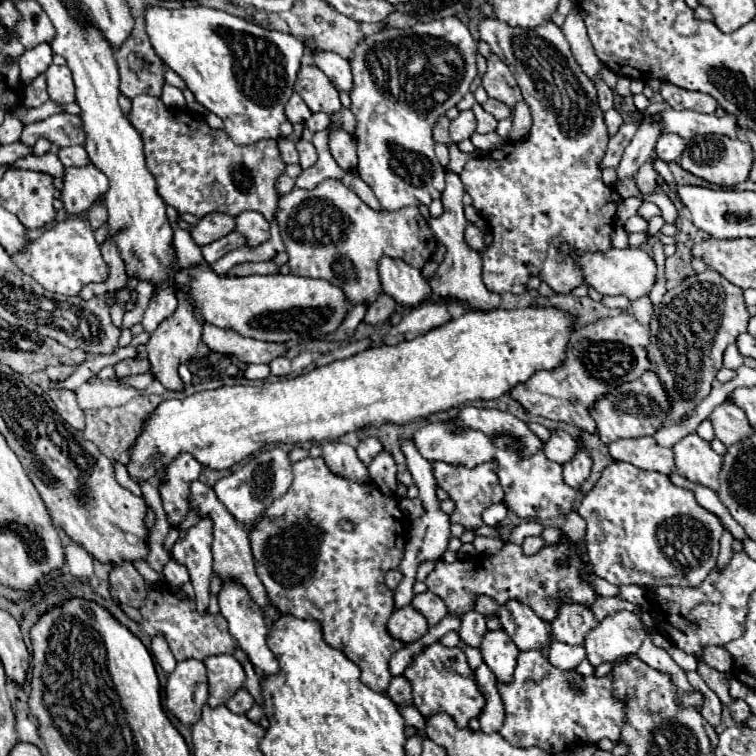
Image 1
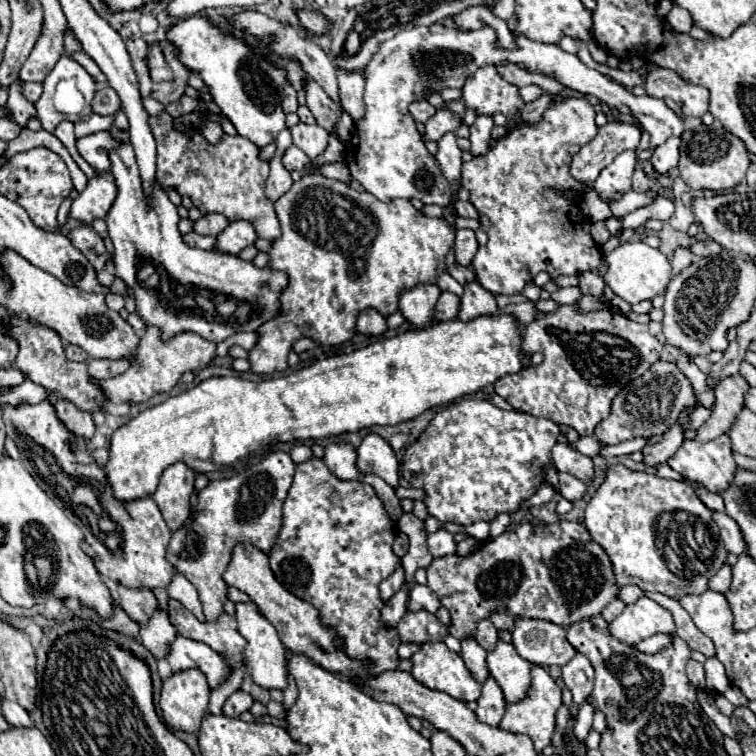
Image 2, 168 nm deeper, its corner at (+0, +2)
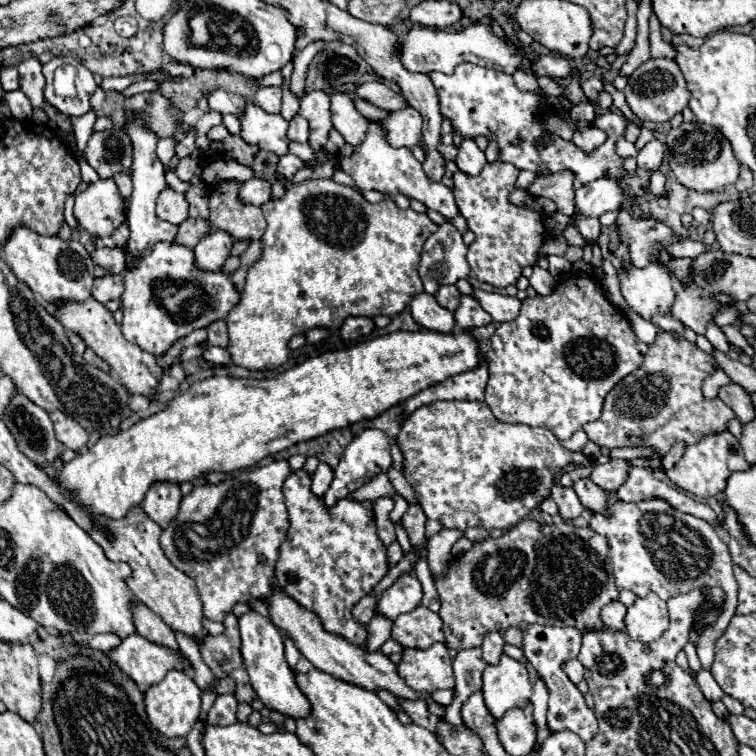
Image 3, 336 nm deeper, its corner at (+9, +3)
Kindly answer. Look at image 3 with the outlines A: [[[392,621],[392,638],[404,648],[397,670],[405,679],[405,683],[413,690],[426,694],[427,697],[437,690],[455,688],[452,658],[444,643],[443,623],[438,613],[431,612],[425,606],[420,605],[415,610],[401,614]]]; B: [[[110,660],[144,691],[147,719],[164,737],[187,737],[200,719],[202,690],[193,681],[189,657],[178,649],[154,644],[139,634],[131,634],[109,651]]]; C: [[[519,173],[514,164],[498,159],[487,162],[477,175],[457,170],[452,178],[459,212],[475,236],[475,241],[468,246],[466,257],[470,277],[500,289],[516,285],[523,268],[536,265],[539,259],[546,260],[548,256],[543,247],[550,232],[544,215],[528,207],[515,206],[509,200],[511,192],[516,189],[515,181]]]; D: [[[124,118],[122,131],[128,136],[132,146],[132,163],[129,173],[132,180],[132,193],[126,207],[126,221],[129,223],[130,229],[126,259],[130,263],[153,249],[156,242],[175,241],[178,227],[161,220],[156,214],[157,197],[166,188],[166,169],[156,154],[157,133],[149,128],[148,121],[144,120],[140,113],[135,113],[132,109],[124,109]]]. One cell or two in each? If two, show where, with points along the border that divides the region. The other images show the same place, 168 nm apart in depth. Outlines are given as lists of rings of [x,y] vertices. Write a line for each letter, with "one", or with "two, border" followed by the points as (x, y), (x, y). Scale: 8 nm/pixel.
A: two, border (443, 643), (437, 641), (429, 647), (406, 647), (404, 649)
B: two, border (190, 672), (171, 669), (158, 682), (144, 691)
C: one
D: one

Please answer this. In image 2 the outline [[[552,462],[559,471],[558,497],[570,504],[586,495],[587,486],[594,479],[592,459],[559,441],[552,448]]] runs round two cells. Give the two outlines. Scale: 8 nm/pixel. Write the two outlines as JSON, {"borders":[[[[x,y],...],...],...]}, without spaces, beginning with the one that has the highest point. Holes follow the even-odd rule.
{"borders":[[[[559,441],[552,448],[552,462],[559,472],[566,472],[585,482],[586,486],[594,479],[592,459],[569,447],[566,442]]],[[[559,472],[559,494],[558,497],[567,500],[570,504],[582,499],[586,495],[587,486],[585,482],[566,472]]]]}

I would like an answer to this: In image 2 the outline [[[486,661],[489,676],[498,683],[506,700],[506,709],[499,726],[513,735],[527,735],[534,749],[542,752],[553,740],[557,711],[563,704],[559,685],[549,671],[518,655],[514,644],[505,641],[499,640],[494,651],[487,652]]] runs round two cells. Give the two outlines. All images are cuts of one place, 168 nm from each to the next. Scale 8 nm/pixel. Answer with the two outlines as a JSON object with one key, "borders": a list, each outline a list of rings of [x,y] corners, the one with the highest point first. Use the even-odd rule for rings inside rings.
{"borders":[[[[501,640],[495,645],[494,651],[487,652],[486,661],[489,676],[492,677],[500,686],[500,689],[502,689],[506,704],[522,701],[522,698],[526,696],[531,685],[533,664],[524,659],[524,657],[521,657],[521,655],[518,655],[514,644],[506,643]]],[[[533,665],[531,685],[526,696],[518,703],[506,704],[506,709],[499,726],[513,735],[527,735],[534,744],[537,752],[542,752],[553,740],[553,731],[556,727],[557,711],[562,706],[562,691],[555,679],[538,665]]]]}

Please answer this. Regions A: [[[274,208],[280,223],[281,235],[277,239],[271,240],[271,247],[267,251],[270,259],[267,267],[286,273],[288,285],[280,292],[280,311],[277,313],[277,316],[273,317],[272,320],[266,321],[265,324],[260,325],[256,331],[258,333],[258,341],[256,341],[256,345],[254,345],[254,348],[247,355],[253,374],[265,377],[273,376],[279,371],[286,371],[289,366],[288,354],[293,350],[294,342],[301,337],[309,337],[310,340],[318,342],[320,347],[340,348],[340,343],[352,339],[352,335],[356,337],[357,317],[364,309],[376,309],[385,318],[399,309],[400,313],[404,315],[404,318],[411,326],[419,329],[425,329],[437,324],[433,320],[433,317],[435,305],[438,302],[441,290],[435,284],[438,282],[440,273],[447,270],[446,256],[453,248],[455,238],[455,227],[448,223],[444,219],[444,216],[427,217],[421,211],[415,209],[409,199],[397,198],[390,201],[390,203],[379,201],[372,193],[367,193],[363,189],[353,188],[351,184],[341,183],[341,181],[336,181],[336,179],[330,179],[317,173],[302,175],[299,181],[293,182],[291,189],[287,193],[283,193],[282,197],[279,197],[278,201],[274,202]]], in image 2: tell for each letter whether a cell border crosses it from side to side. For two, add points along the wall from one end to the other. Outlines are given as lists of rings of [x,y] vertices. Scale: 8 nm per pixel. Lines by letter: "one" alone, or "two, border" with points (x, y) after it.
A: two, border (434, 284), (424, 282), (407, 289), (398, 299), (399, 308)

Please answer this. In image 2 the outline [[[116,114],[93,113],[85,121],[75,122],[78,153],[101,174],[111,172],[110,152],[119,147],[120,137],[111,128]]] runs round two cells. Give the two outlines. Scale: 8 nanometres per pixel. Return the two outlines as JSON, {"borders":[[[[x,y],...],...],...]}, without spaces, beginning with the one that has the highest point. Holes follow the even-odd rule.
{"borders":[[[[93,113],[87,120],[75,122],[75,136],[80,139],[81,137],[92,135],[92,133],[112,131],[111,128],[115,117],[116,114],[99,115]]],[[[102,131],[77,139],[75,147],[93,169],[106,174],[111,172],[110,152],[119,147],[119,140],[113,131]]]]}

